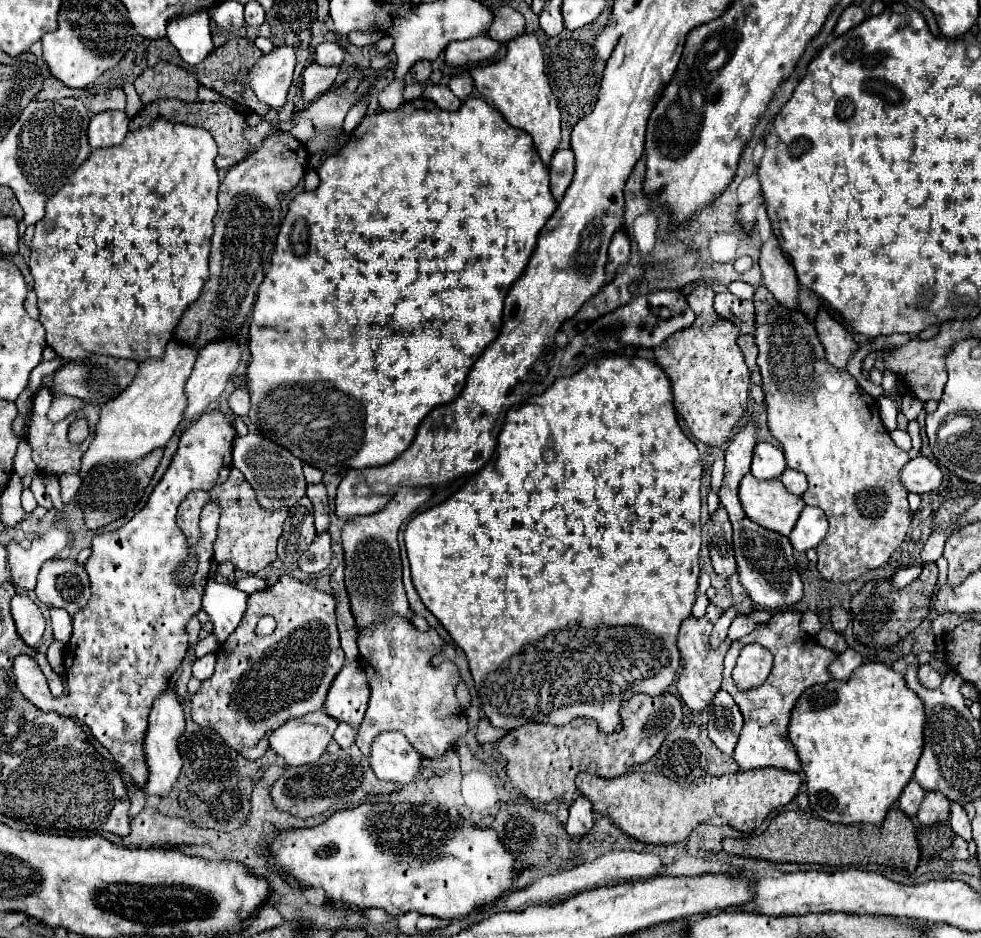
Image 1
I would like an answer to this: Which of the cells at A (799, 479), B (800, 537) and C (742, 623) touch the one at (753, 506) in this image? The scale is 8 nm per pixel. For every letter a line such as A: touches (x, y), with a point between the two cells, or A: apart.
A: touches (788, 489)
B: touches (796, 521)
C: apart

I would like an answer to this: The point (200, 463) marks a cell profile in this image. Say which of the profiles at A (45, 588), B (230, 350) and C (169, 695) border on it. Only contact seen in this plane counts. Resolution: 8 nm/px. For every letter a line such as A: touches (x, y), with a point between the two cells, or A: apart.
A: touches (90, 590)
B: touches (199, 414)
C: touches (147, 730)

